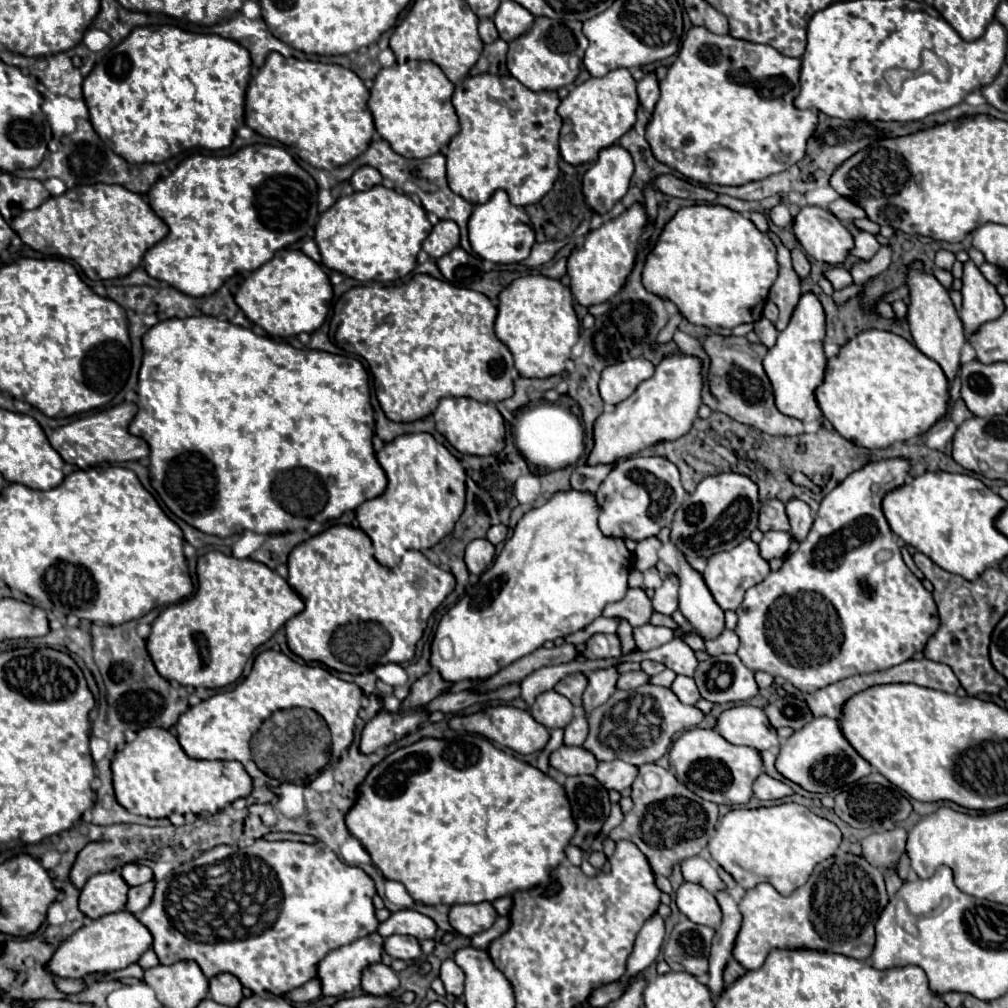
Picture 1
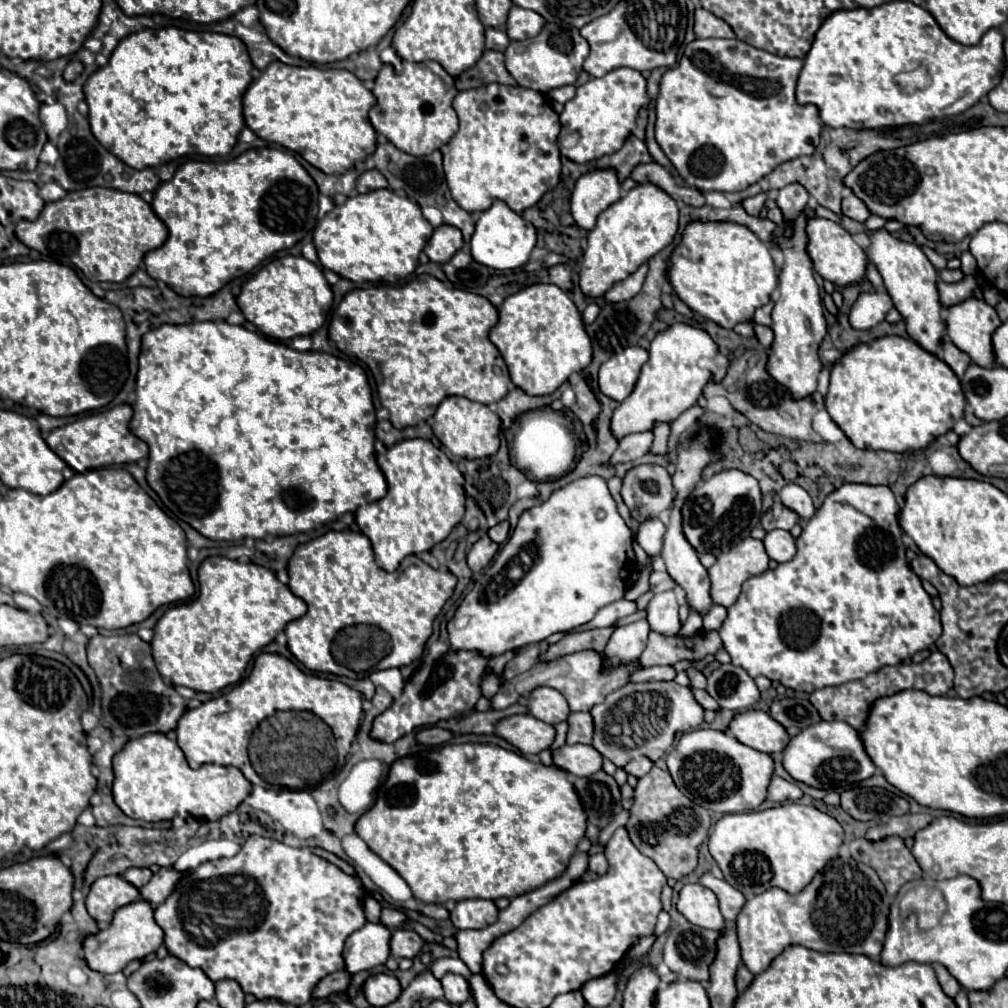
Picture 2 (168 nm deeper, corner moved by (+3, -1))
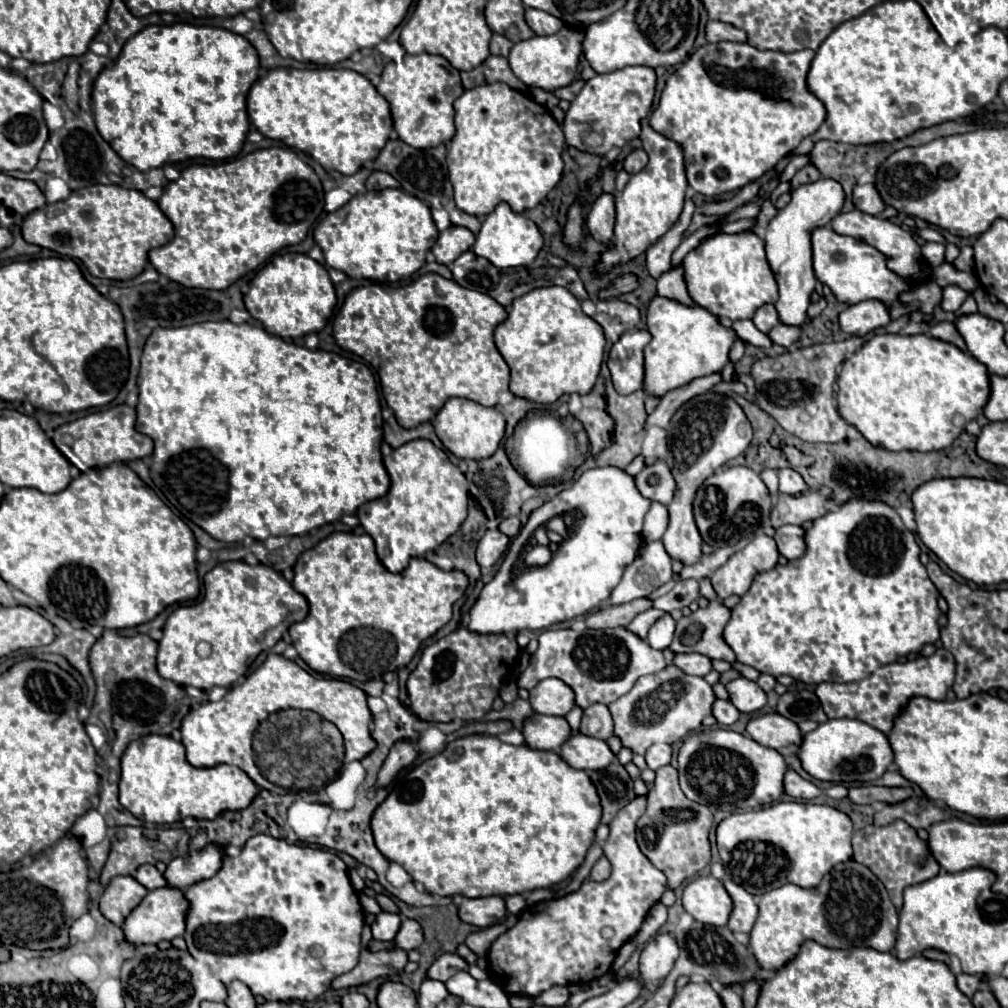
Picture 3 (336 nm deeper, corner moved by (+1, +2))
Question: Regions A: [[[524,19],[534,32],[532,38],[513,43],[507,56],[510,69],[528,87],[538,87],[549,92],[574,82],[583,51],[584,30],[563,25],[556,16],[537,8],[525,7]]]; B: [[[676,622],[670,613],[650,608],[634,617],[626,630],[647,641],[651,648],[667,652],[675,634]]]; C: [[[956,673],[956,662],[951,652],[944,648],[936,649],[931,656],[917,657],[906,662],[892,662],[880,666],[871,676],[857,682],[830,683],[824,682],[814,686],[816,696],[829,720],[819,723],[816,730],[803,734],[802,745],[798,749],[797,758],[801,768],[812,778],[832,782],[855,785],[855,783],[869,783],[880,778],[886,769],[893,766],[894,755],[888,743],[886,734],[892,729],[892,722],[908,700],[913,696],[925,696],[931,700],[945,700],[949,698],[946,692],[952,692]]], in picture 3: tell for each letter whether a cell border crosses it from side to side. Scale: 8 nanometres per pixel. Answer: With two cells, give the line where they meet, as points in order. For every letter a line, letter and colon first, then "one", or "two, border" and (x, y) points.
A: two, border (563, 26), (554, 33), (535, 35)
B: two, border (665, 613), (649, 628), (646, 635), (647, 640)
C: two, border (829, 719), (835, 717), (861, 719), (885, 734)

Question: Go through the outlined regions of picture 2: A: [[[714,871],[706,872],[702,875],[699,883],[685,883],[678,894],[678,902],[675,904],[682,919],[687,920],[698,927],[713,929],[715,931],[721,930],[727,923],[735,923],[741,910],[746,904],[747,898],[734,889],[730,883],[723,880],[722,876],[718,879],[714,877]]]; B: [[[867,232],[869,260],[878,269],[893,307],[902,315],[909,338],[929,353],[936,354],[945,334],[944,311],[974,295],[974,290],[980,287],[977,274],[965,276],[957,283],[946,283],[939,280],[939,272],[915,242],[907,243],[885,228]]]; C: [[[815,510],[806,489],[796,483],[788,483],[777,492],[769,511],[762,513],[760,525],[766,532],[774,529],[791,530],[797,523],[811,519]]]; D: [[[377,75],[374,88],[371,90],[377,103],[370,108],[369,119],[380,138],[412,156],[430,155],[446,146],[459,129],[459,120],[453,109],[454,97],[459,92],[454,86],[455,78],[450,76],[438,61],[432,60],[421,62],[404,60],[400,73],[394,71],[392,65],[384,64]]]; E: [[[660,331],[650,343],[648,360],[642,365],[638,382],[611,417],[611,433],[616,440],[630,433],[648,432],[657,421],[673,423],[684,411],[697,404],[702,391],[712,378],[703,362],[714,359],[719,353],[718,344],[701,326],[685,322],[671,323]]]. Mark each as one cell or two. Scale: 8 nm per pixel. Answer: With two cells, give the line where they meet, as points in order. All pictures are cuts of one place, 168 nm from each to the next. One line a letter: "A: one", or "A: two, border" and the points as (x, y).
A: two, border (699, 882), (713, 892), (717, 898), (719, 911), (725, 921)
B: two, border (938, 279), (936, 282), (937, 297), (944, 310)
C: two, border (778, 497), (790, 508), (802, 521)
D: one
E: one

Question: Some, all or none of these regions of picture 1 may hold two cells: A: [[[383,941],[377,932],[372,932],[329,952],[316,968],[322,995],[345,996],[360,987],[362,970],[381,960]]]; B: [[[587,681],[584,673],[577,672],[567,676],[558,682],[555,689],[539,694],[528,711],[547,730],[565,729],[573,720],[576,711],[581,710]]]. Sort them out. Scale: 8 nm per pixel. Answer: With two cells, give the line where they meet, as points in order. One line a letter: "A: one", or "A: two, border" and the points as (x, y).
A: one
B: two, border (554, 691), (562, 694), (577, 709)

